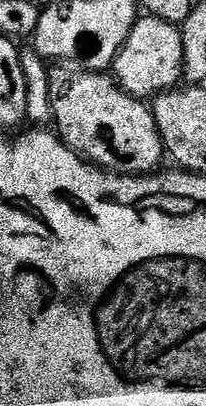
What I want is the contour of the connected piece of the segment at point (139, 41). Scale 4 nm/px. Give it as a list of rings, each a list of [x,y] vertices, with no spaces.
[[[142,16],[134,23],[128,40],[114,57],[112,74],[118,85],[131,96],[150,100],[166,93],[167,90],[175,89],[183,81],[183,60],[184,44],[181,29],[173,22]]]

